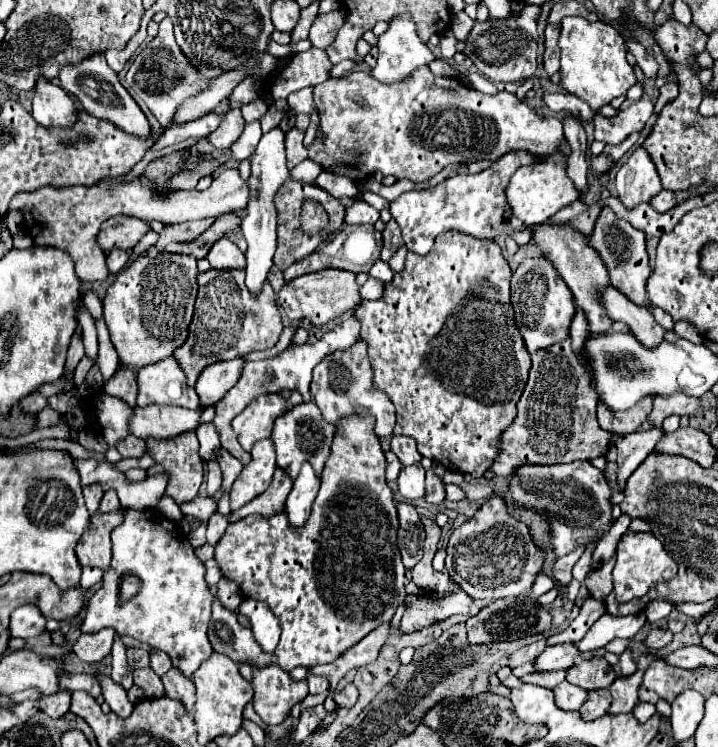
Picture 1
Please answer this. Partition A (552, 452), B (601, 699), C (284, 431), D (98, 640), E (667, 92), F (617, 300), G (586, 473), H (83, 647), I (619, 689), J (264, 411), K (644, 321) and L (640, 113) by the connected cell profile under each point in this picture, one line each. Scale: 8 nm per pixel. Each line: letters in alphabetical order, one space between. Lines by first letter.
A
B
C
D H
E
F K
G
I
J
L

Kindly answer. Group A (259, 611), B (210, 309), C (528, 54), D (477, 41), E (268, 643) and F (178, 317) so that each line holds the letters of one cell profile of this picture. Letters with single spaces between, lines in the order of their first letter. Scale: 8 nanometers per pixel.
A E
B
C D
F

